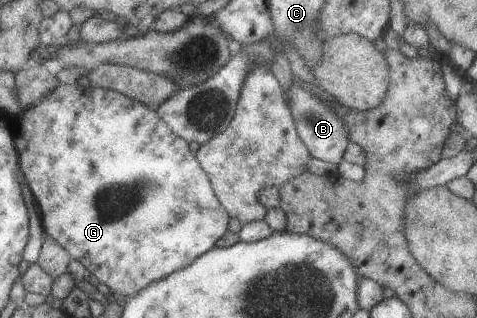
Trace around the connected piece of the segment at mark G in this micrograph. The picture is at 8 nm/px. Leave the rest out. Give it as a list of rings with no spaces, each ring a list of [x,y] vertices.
[[[60,83],[46,98],[36,106],[29,107],[17,122],[19,133],[26,140],[26,150],[20,154],[20,164],[27,184],[41,208],[43,223],[48,236],[55,238],[70,254],[93,274],[99,282],[107,285],[114,294],[127,299],[142,293],[153,282],[162,281],[176,271],[185,269],[196,262],[203,254],[216,247],[224,234],[228,232],[231,215],[220,202],[208,173],[200,164],[197,153],[190,150],[188,141],[172,130],[172,127],[160,116],[158,110],[130,98],[121,92],[102,87],[82,87],[80,84]]]

